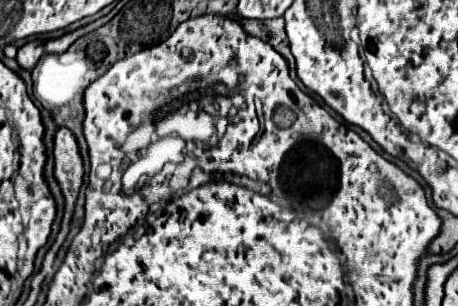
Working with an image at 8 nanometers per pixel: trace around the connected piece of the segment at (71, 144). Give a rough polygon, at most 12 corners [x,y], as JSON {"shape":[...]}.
{"shape":[[57,128],[53,176],[65,196],[61,230],[47,262],[69,232],[73,206],[83,182],[83,162],[75,136]]}

